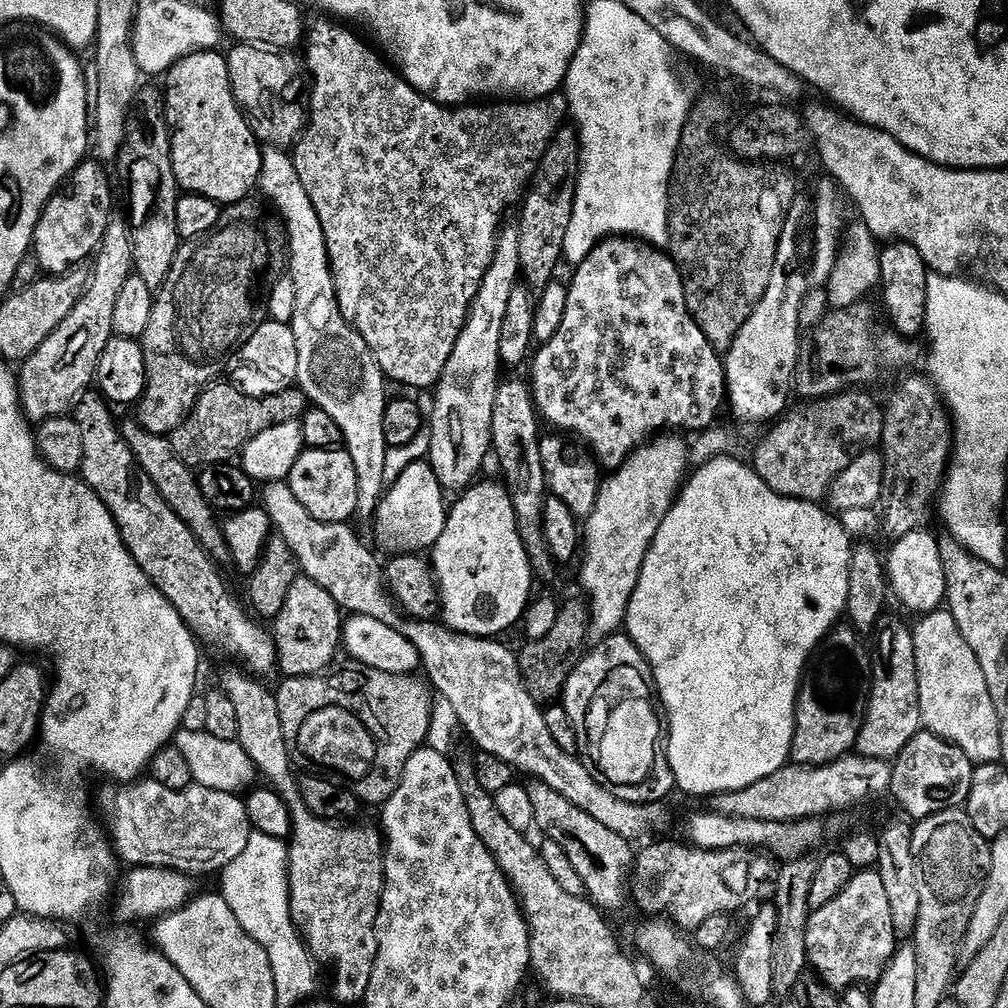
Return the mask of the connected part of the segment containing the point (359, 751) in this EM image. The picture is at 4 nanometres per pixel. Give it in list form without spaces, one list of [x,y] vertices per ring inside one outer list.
[[[327,708],[310,714],[290,743],[290,763],[293,769],[310,776],[326,778],[326,782],[345,786],[362,782],[373,762],[374,738],[370,738],[370,730],[362,726],[355,713],[346,709]]]

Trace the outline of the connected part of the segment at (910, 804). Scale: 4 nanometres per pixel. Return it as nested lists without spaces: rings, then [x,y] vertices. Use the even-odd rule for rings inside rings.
[[[927,730],[916,733],[901,750],[892,764],[892,787],[890,796],[900,803],[907,819],[919,822],[939,812],[967,805],[972,785],[973,763],[958,746],[938,738]]]

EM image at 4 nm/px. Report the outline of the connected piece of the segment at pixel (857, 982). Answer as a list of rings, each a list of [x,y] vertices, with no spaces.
[[[875,870],[857,871],[846,890],[842,890],[842,894],[834,898],[834,902],[829,902],[822,906],[822,910],[811,913],[806,926],[806,950],[811,971],[820,977],[827,988],[833,990],[875,985],[897,947],[898,933],[894,930],[894,918],[890,914],[890,898],[879,872]]]

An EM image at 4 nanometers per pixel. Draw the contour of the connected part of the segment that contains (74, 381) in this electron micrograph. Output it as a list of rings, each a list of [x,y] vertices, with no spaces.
[[[116,223],[108,225],[91,261],[93,264],[84,293],[78,298],[74,310],[70,310],[62,326],[58,326],[58,330],[54,330],[54,334],[50,334],[35,353],[19,365],[20,406],[29,421],[39,422],[71,413],[80,397],[89,391],[88,383],[93,383],[102,352],[114,337],[114,306],[118,303],[122,286],[126,286],[128,277],[134,272],[129,225]]]

